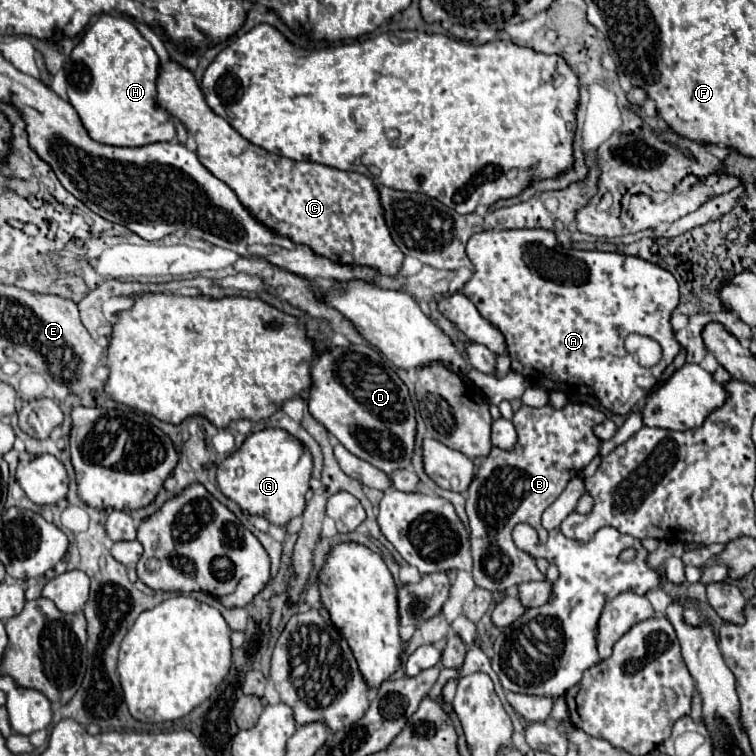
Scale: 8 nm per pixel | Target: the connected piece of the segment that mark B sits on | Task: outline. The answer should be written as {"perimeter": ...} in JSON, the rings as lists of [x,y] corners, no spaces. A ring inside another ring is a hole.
{"perimeter":[[[573,401],[561,409],[551,405],[539,409],[523,405],[513,415],[519,439],[517,449],[505,453],[503,449],[493,447],[489,457],[479,465],[467,497],[473,579],[479,587],[487,591],[505,591],[531,581],[531,577],[543,579],[535,559],[515,547],[511,531],[517,523],[531,523],[537,529],[541,543],[547,541],[547,529],[541,525],[541,515],[563,493],[567,483],[597,457],[601,441],[593,437],[593,425],[601,421],[605,421],[605,415],[599,409]]]}

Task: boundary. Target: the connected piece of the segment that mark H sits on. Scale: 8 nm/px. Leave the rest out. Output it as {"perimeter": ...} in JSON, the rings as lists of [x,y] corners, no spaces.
{"perimeter":[[[109,13],[99,15],[99,19],[87,29],[79,45],[73,49],[69,63],[65,63],[69,101],[91,139],[105,145],[141,147],[157,141],[171,141],[175,137],[173,115],[157,103],[157,75],[161,71],[159,67],[161,61],[157,53],[153,51],[151,43],[137,31],[131,19]]]}

